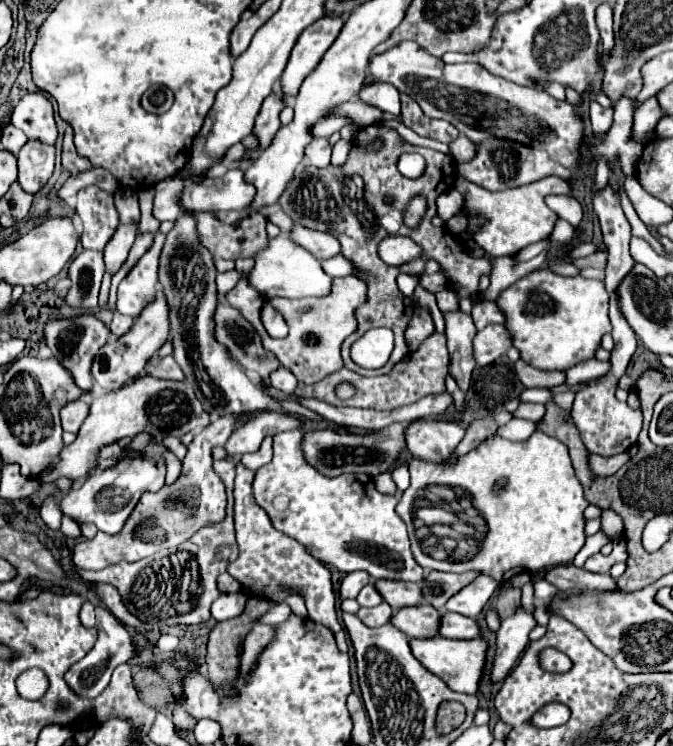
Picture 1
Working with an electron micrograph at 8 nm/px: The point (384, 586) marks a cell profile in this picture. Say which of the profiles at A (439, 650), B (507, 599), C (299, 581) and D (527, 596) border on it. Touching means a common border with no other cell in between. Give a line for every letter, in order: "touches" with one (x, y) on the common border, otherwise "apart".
A: apart
B: apart
C: apart
D: apart

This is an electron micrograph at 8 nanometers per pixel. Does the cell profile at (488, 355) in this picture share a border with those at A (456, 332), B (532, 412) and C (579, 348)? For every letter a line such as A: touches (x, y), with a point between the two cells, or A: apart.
A: touches (472, 350)
B: apart
C: touches (508, 335)

